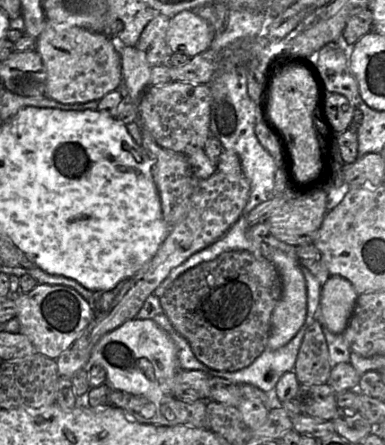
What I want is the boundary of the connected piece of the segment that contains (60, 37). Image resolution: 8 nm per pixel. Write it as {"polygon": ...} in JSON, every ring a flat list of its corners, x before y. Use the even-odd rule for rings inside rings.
{"polygon":[[46,25,37,39,37,50,46,71,45,95,61,103,86,103,118,90,122,84,119,52,112,38,81,27]]}

